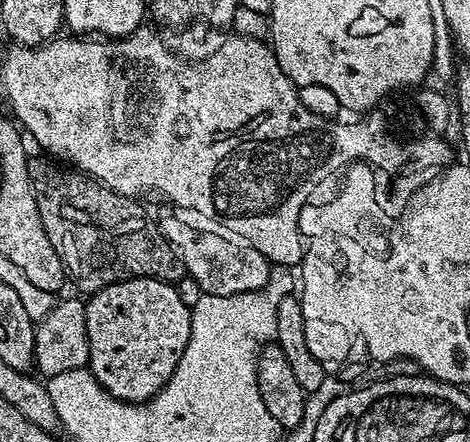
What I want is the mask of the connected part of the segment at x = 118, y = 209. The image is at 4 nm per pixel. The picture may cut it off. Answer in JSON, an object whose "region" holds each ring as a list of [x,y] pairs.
{"region":[[[51,158],[32,159],[31,182],[35,195],[39,197],[39,212],[43,215],[43,225],[49,234],[49,242],[63,259],[63,267],[75,279],[75,284],[86,294],[94,294],[99,289],[116,284],[122,280],[136,280],[148,276],[154,280],[164,280],[175,284],[184,279],[185,269],[175,247],[163,237],[158,223],[147,217],[147,212],[138,203],[138,199],[122,196],[112,188],[107,188],[90,176]]]}

